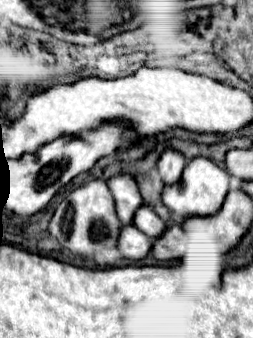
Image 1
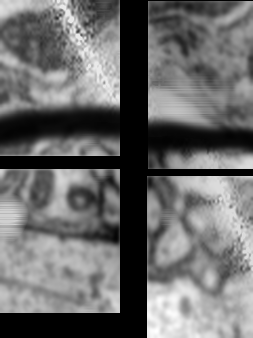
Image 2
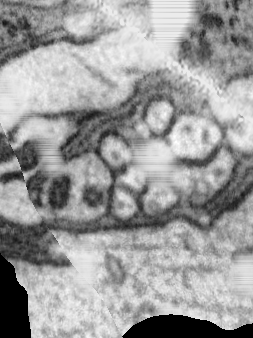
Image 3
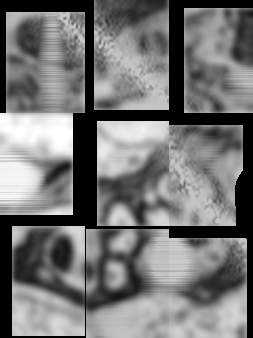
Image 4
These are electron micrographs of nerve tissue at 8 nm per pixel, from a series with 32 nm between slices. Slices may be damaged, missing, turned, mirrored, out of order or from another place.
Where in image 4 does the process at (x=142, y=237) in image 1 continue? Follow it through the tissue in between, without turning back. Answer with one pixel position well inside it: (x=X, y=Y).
(x=117, y=276)

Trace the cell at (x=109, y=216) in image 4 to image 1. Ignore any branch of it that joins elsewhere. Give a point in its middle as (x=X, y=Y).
(x=124, y=187)

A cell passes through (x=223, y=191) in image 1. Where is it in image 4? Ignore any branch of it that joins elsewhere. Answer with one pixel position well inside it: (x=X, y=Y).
(x=173, y=214)

